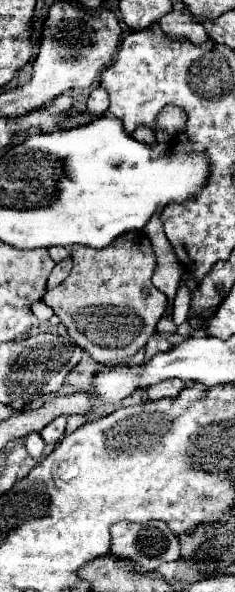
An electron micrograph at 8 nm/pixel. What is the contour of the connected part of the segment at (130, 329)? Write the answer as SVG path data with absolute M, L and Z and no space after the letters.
M126 232L118 236L110 246L102 250L94 250L88 246L72 246L72 272L70 276L56 288L48 290L44 294L44 302L54 308L54 312L60 316L62 324L68 328L68 334L72 340L86 350L96 362L106 366L126 364L130 356L134 356L148 338L156 332L156 324L162 318L166 310L166 294L162 294L152 284L152 272L156 268L156 256L152 250L152 244L148 236L140 232Z

